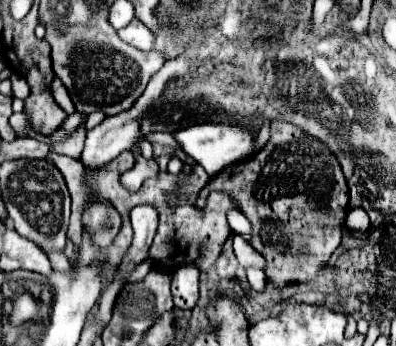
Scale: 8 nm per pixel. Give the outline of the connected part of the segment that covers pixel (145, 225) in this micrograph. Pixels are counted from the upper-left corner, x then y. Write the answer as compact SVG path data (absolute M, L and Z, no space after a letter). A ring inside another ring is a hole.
M138 205L130 211L130 223L134 229L134 241L118 269L120 275L130 273L138 263L142 263L146 259L146 251L156 233L156 227L158 227L158 213L154 213L154 207L150 207L150 205Z

